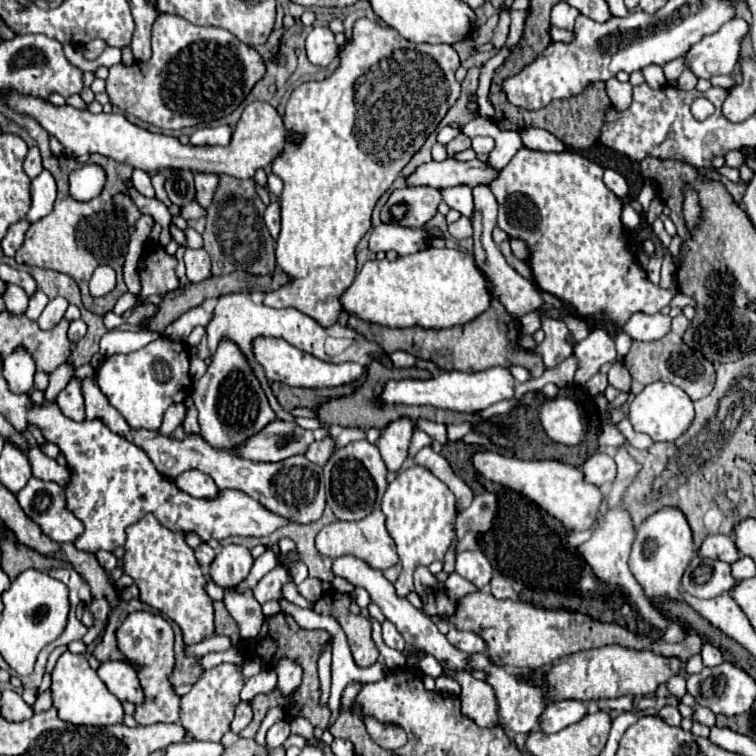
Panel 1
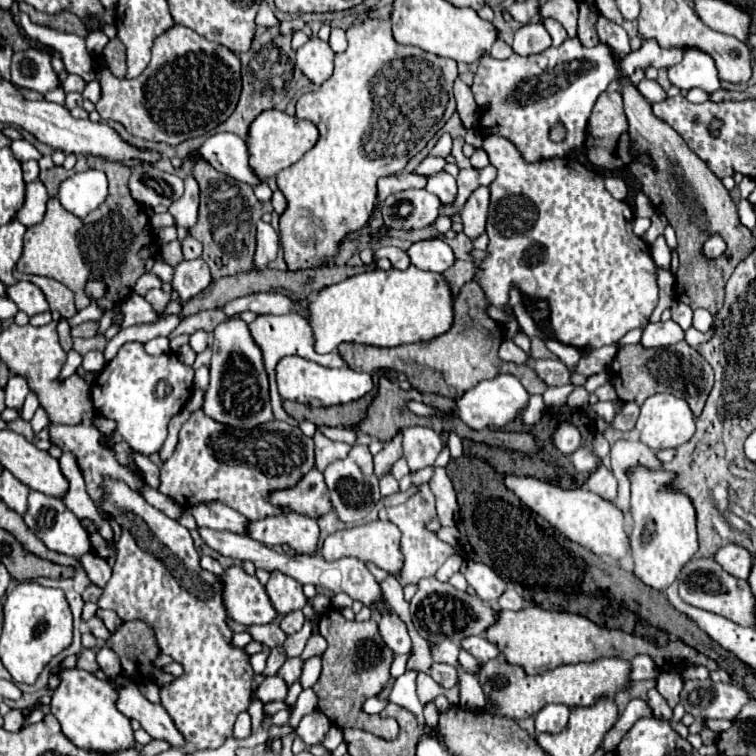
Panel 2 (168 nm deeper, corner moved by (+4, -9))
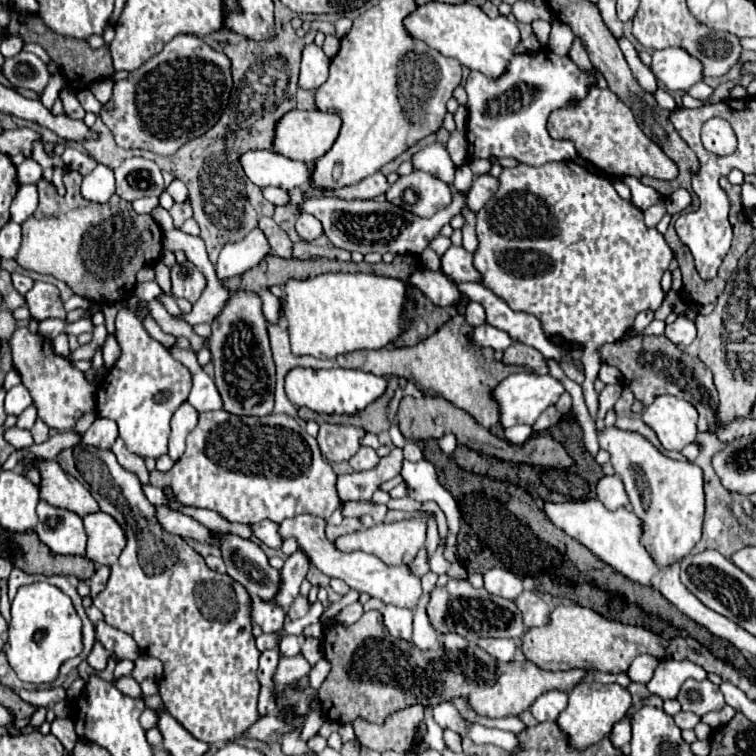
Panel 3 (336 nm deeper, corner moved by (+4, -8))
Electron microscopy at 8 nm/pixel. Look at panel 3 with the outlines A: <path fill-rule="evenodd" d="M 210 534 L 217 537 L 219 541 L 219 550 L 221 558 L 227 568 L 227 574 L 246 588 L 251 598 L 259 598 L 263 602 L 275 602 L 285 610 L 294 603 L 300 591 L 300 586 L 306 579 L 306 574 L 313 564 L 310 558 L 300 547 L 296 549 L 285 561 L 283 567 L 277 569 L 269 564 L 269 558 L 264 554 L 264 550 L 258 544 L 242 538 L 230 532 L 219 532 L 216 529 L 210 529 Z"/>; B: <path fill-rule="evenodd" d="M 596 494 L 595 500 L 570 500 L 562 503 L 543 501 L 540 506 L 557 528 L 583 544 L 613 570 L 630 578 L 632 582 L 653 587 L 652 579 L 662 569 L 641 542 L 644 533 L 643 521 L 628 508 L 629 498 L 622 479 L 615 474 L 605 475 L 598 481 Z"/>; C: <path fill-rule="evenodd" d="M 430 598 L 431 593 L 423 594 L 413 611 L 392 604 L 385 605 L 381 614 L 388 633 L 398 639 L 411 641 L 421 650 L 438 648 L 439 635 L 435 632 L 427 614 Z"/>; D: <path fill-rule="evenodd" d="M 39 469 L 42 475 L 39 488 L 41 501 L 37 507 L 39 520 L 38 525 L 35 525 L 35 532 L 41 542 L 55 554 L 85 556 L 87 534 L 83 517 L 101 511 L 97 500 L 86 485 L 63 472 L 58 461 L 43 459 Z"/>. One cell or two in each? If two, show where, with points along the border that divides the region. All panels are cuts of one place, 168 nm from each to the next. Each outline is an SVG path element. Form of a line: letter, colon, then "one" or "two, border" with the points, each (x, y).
A: two, border (279, 569), (280, 580), (273, 600)
B: two, border (596, 499), (599, 499), (611, 510), (627, 507)
C: two, border (413, 611), (412, 626), (411, 640)
D: two, border (41, 500), (43, 499), (52, 505), (69, 509), (82, 517)

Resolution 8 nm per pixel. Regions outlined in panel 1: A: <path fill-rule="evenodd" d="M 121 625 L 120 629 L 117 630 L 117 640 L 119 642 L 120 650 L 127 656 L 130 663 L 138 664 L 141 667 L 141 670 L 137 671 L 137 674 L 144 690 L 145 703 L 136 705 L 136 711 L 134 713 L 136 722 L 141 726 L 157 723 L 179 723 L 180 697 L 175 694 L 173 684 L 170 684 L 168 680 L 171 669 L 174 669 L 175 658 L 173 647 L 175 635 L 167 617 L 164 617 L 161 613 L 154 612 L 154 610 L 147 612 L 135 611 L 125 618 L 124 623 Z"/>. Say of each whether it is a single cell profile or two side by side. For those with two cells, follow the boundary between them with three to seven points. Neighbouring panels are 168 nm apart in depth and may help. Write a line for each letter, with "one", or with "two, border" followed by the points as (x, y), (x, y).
A: one

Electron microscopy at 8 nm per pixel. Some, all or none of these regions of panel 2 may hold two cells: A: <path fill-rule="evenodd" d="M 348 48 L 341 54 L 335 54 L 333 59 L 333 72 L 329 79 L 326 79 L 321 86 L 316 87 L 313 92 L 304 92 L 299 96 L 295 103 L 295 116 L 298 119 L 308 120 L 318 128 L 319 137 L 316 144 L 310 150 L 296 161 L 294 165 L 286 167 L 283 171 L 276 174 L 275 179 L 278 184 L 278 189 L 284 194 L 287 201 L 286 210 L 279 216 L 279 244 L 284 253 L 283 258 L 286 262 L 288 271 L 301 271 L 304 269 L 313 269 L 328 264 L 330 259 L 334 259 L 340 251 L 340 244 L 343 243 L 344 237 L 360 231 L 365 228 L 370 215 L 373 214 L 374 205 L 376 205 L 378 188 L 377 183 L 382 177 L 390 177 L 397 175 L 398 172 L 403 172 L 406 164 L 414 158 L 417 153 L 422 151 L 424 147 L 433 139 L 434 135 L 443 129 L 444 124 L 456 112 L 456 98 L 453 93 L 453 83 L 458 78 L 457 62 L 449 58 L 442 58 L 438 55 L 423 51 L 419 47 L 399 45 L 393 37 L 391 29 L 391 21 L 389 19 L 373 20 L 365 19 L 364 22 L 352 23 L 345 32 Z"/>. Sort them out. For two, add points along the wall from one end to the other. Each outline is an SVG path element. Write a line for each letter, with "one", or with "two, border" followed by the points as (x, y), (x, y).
A: one

